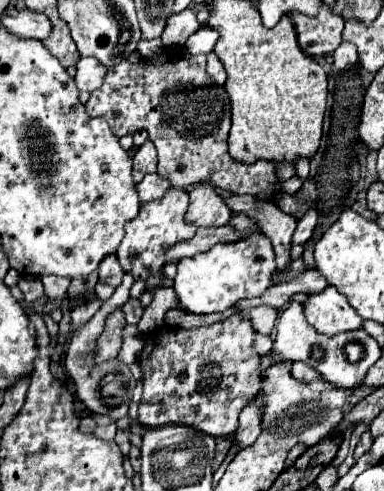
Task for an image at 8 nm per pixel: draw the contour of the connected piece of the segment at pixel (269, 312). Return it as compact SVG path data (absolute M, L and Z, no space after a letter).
M257 307L257 309L235 309L233 313L239 313L243 317L249 317L251 325L259 333L271 333L275 321L277 321L277 311L271 307Z

